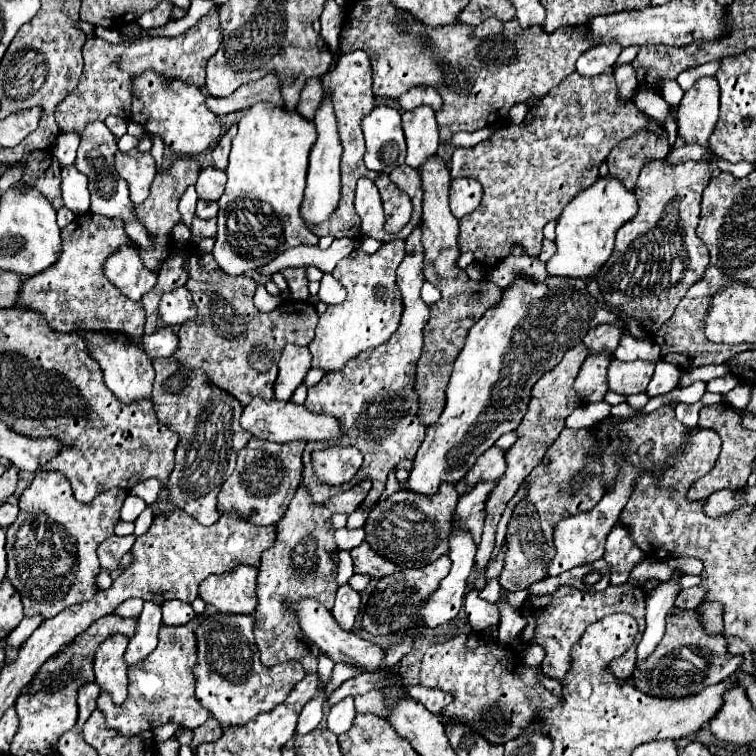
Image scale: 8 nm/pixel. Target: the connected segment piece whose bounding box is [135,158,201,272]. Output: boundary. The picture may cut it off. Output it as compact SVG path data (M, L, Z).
M177 158L177 160L173 160L173 164L171 164L163 174L157 174L157 176L155 176L155 180L153 180L153 184L151 184L151 194L147 196L147 200L135 208L135 210L137 210L137 218L145 224L145 228L147 228L147 232L149 232L151 240L155 242L155 250L153 250L153 252L141 250L141 258L143 258L145 266L151 268L153 272L159 272L159 266L161 266L163 260L169 256L171 230L173 230L173 226L181 220L179 210L177 210L179 198L181 198L181 194L185 192L187 186L195 184L199 170L201 170L201 166L199 166L199 162L193 160L193 158Z

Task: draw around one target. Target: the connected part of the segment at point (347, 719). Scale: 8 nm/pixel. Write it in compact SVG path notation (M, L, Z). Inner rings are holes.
M343 698L339 704L331 706L331 712L327 716L327 728L335 734L347 732L351 728L351 722L355 718L355 706L353 706L353 698Z

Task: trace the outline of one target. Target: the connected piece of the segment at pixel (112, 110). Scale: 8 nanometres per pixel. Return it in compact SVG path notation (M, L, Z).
M217 8L205 14L199 24L189 30L189 34L181 34L175 38L141 38L123 44L111 44L103 38L87 38L83 46L83 74L77 88L57 106L55 118L61 132L77 132L81 134L89 122L105 120L111 114L127 118L131 114L131 100L133 100L133 78L147 70L157 72L159 76L167 78L167 82L181 80L191 86L205 86L205 68L207 60L217 52L221 44L221 28Z

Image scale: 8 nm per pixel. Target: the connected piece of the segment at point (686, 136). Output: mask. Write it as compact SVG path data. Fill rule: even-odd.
M699 78L677 108L677 134L685 144L699 144L709 150L709 136L719 116L719 84L715 78Z

